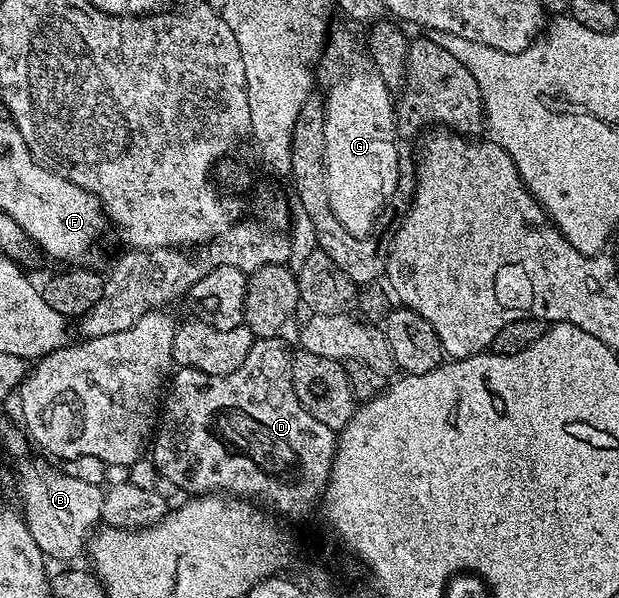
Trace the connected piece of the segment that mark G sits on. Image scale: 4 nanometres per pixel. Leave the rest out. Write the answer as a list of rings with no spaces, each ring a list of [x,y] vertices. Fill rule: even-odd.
[[[332,35],[330,39],[326,41],[325,47],[315,68],[316,79],[318,81],[319,79],[323,80],[323,84],[327,88],[325,98],[323,97],[323,129],[325,130],[323,178],[325,180],[326,197],[329,198],[330,209],[333,210],[333,214],[336,215],[337,220],[341,222],[341,226],[345,227],[345,230],[357,238],[365,238],[372,233],[370,230],[373,226],[373,222],[374,220],[378,219],[378,216],[386,205],[387,200],[390,199],[393,190],[396,188],[397,178],[399,177],[399,158],[401,154],[400,151],[397,150],[394,142],[391,140],[392,136],[394,138],[397,130],[397,116],[395,113],[393,96],[390,96],[389,90],[386,86],[388,83],[386,82],[386,79],[376,70],[374,61],[371,59],[370,55],[361,47],[360,41],[358,44],[358,42],[355,41],[351,36],[333,36],[334,35]]]

